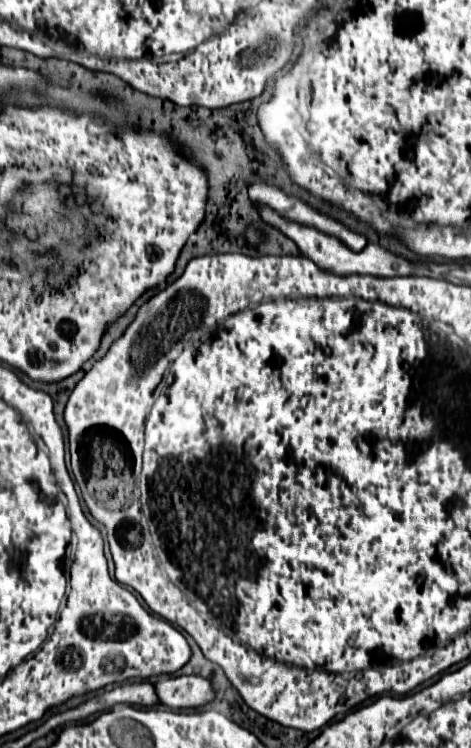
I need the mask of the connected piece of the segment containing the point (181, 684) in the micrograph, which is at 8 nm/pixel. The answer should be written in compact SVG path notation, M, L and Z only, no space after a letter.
M176 676L156 684L160 702L168 708L200 708L216 700L210 680L202 676Z

